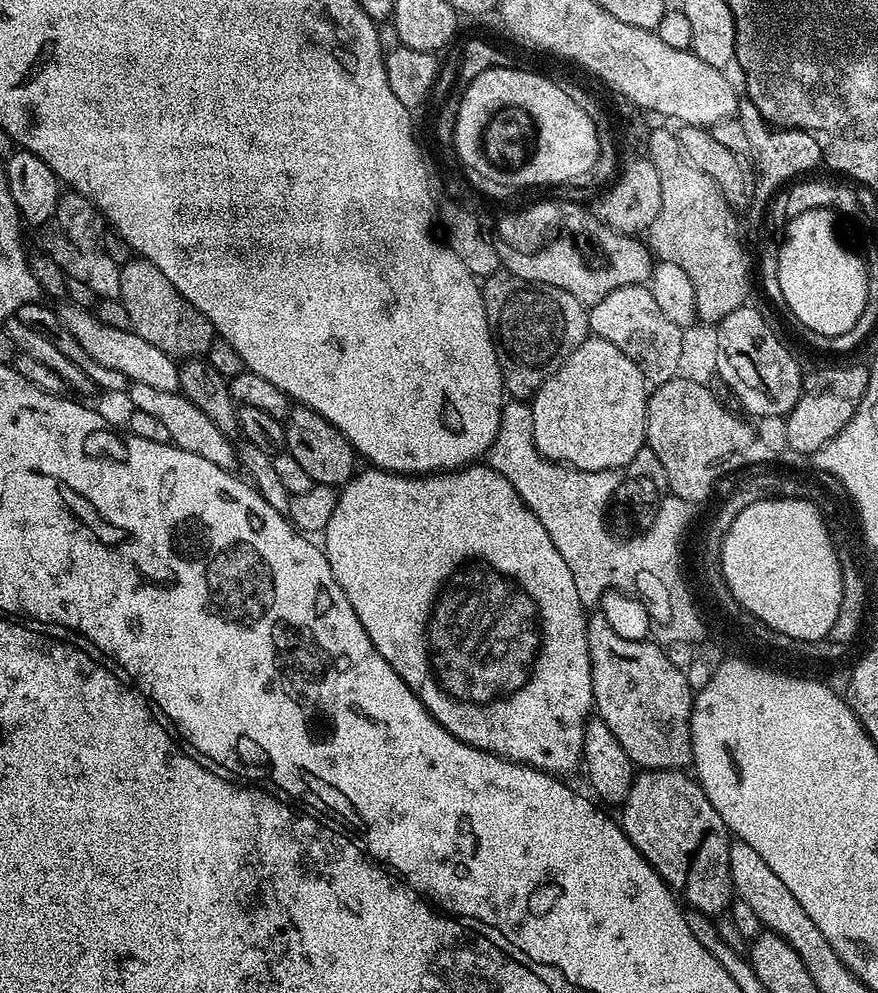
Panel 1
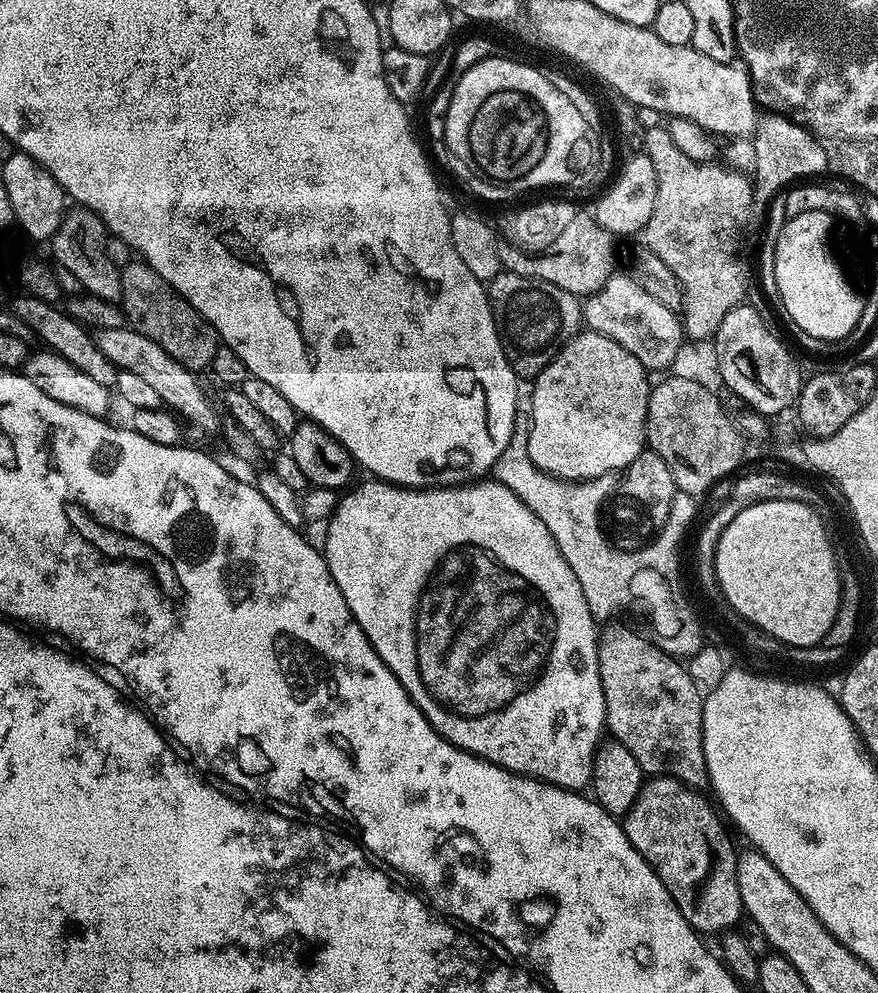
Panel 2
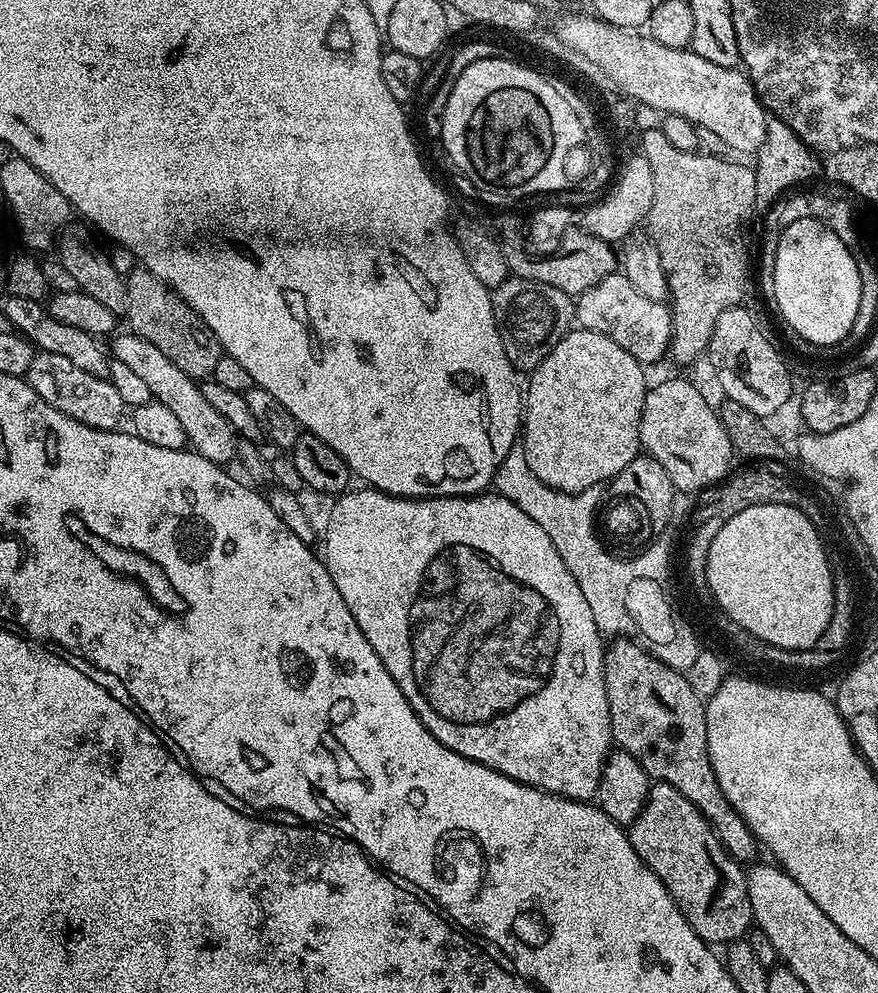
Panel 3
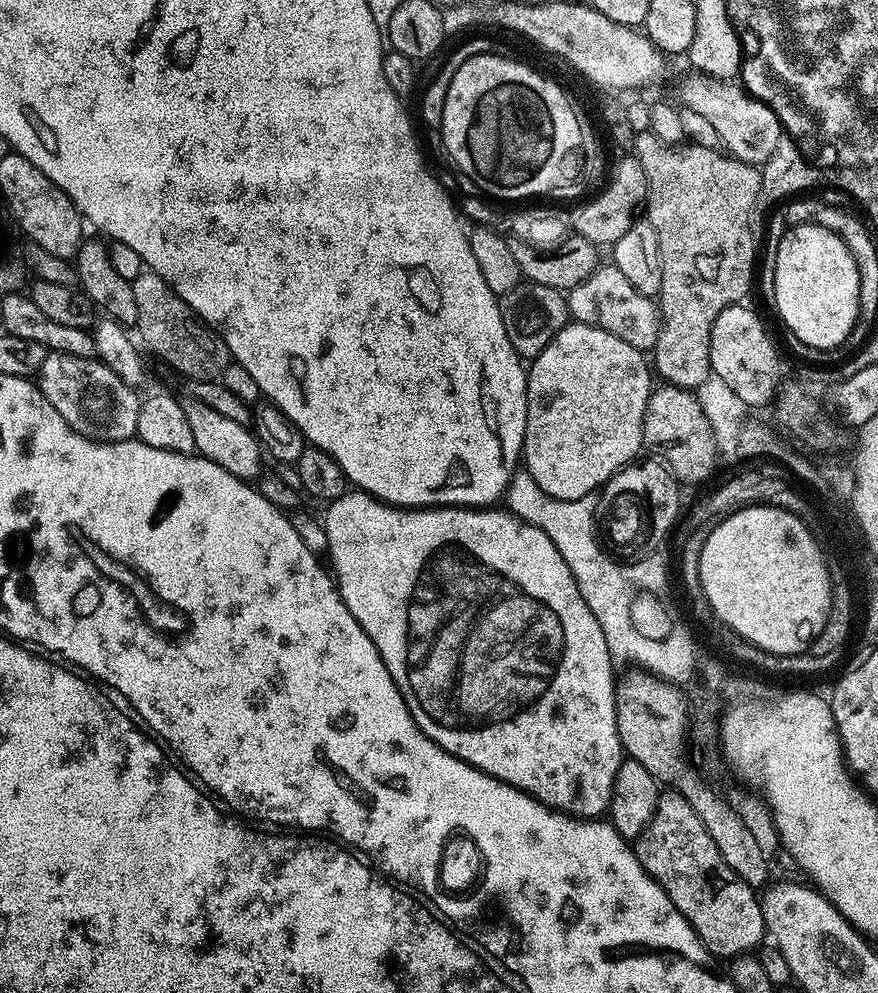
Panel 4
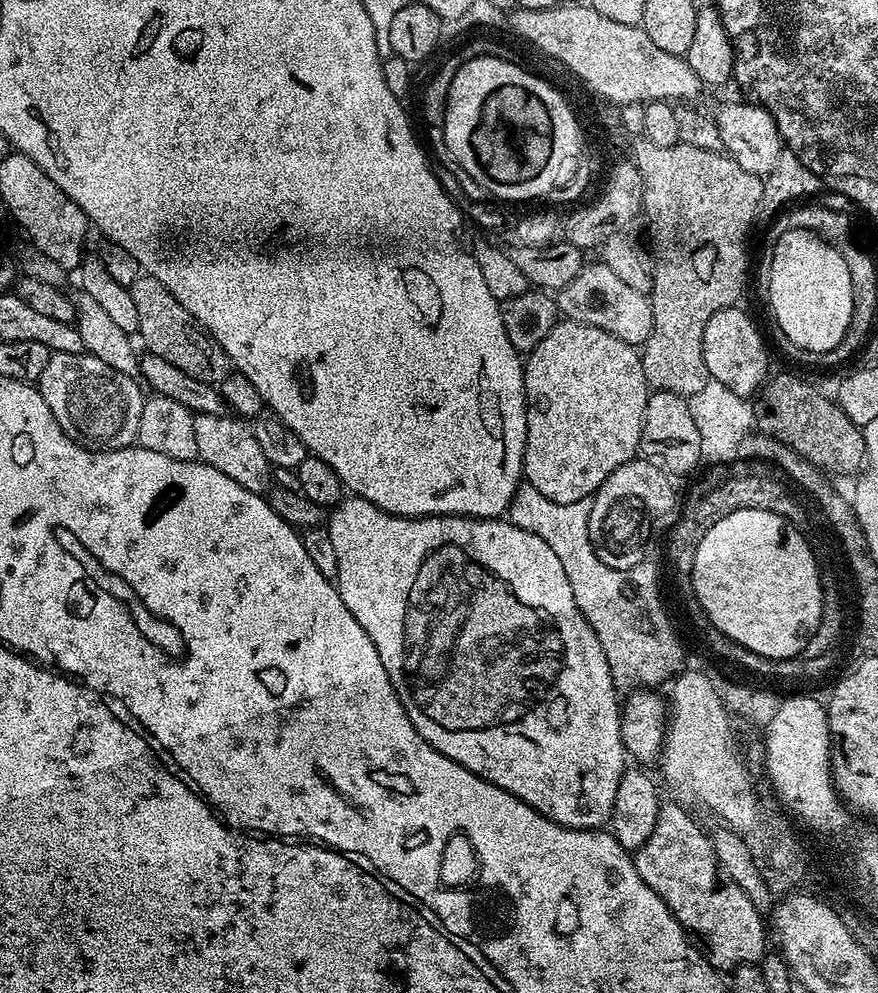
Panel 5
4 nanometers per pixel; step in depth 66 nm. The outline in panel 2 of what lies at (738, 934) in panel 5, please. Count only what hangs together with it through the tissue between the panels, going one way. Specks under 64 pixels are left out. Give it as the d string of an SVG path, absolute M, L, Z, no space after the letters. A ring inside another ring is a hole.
M653 776L641 786L634 806L630 806L630 810L622 818L624 833L626 838L630 838L634 850L638 850L638 854L642 854L642 858L646 858L646 862L658 874L670 898L674 898L678 910L682 910L682 918L686 918L686 922L690 922L690 926L701 934L723 934L735 929L745 915L736 877L738 848L732 845L732 840L724 829L725 821L721 813L713 808L708 805L704 794L688 787L676 777Z

